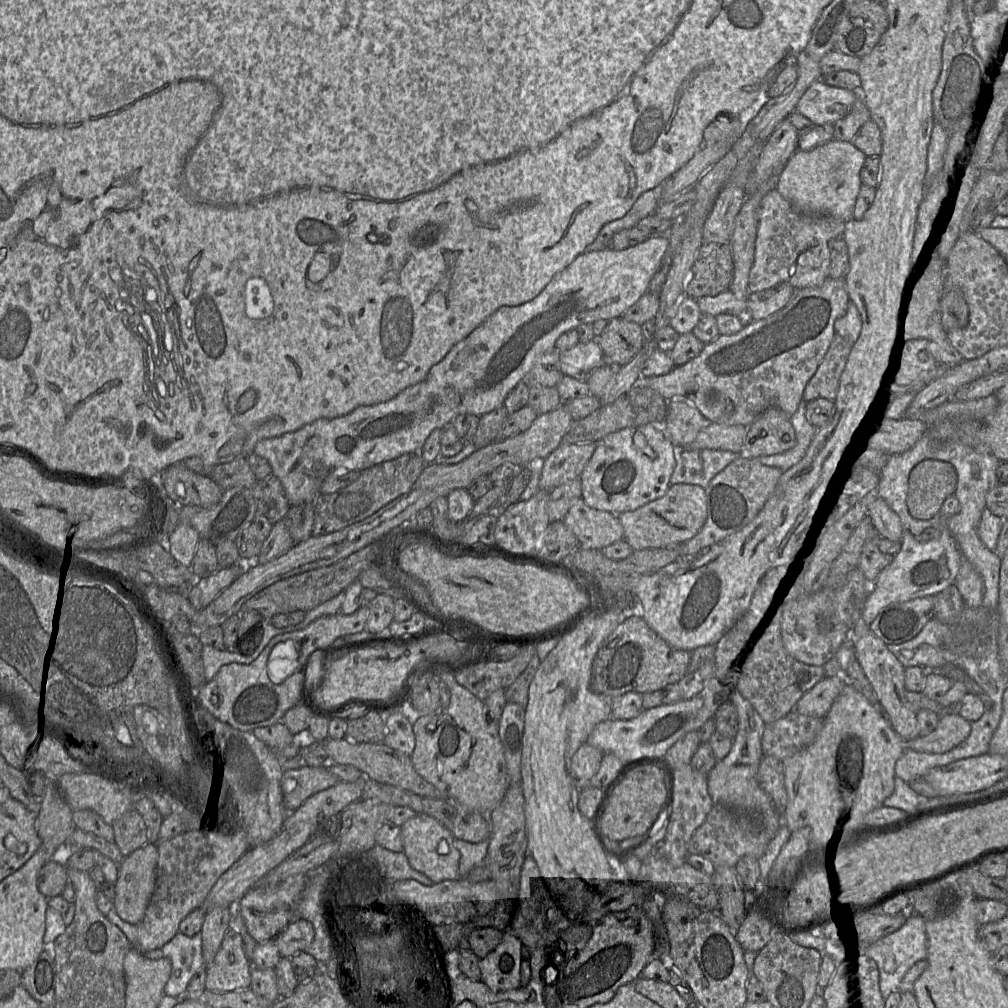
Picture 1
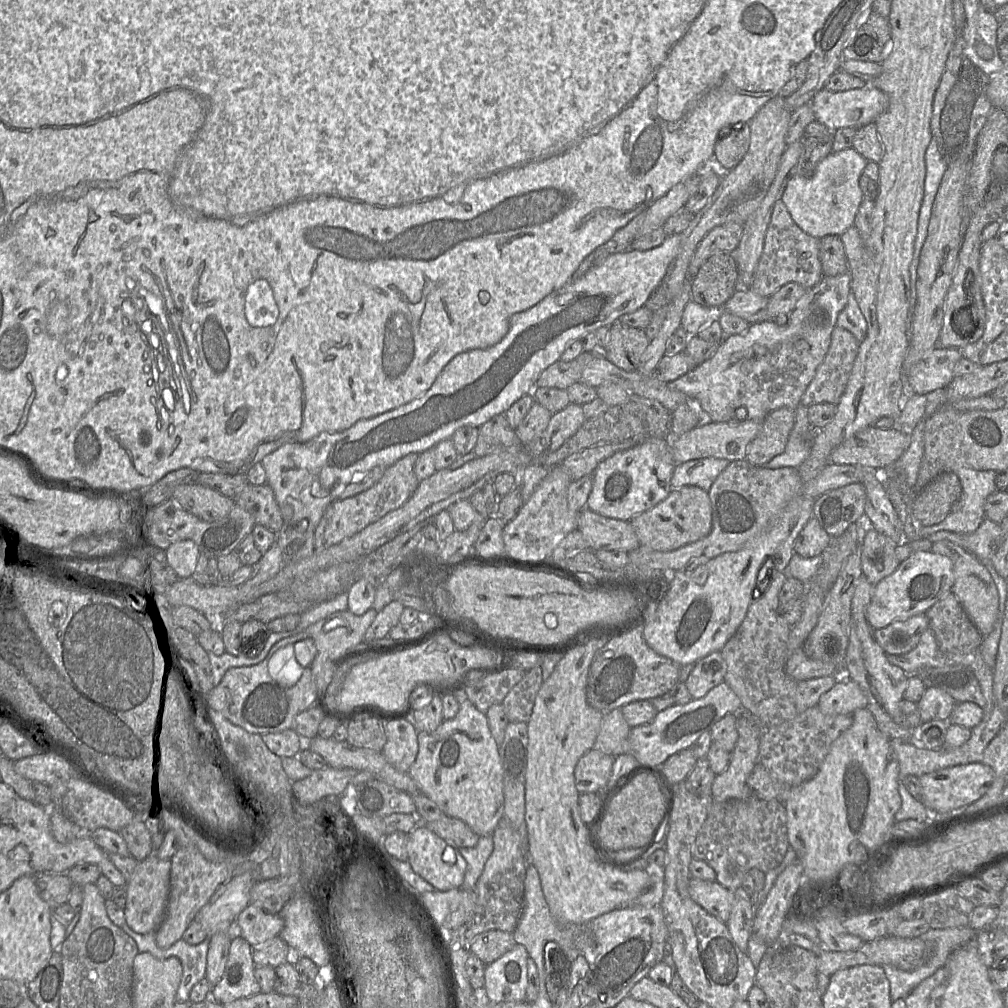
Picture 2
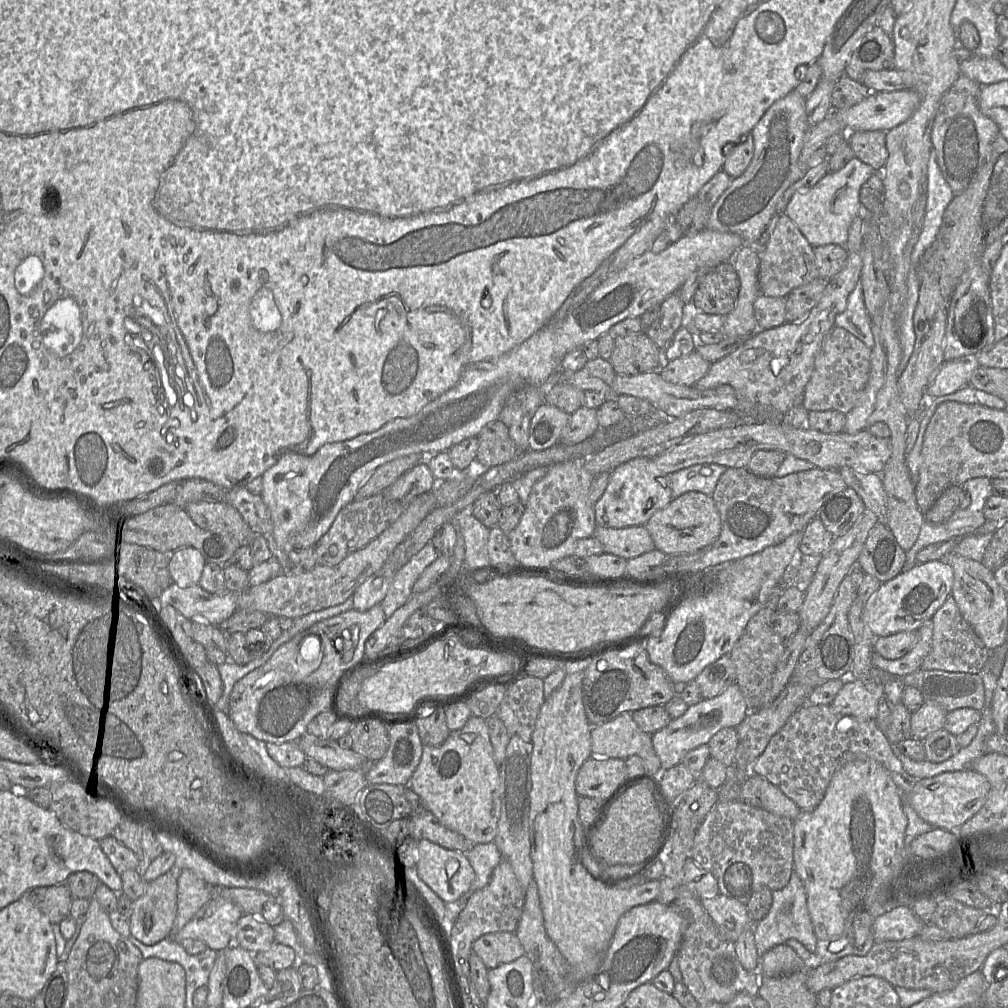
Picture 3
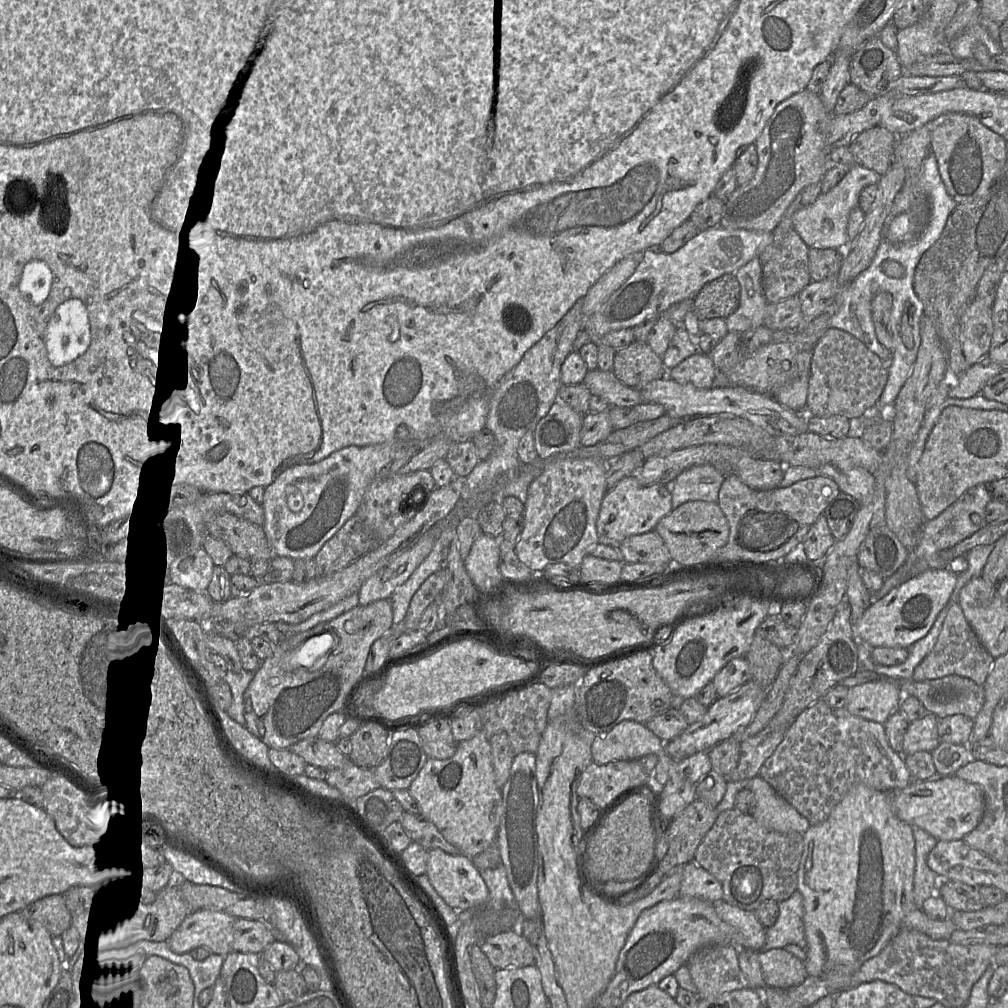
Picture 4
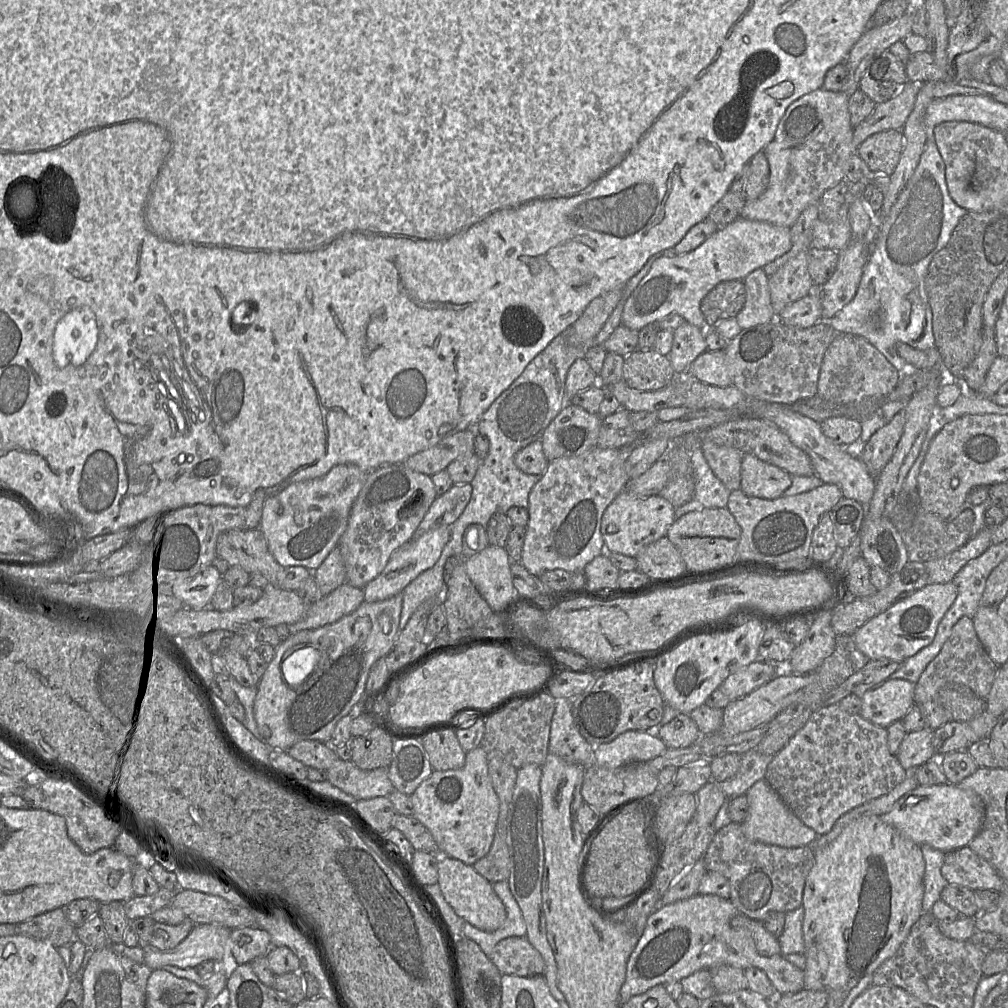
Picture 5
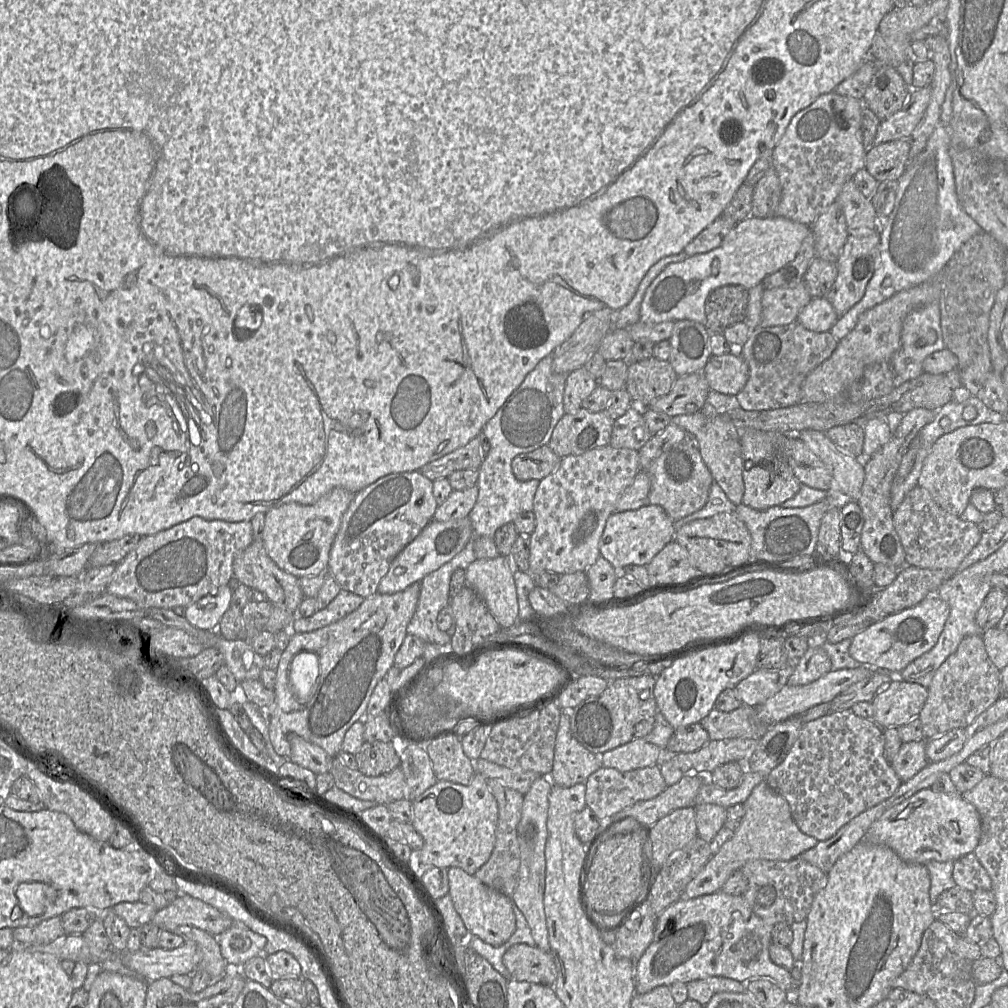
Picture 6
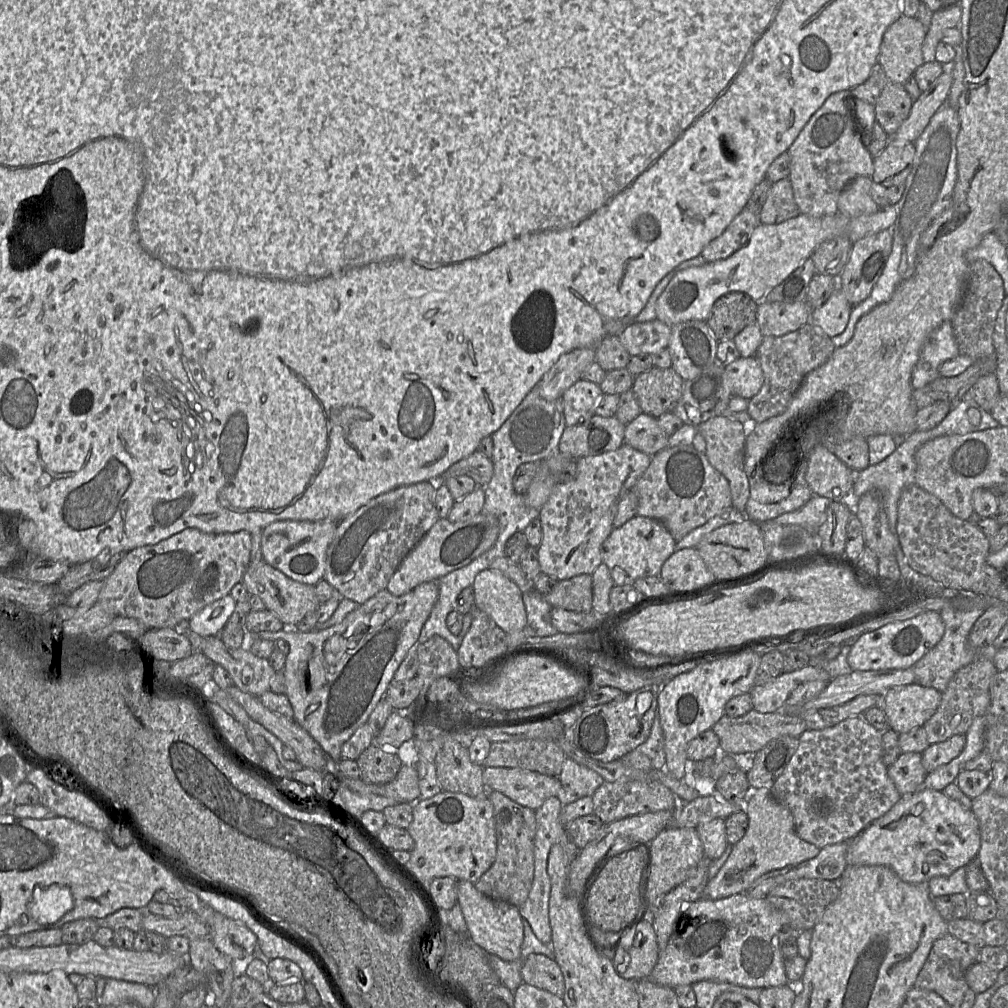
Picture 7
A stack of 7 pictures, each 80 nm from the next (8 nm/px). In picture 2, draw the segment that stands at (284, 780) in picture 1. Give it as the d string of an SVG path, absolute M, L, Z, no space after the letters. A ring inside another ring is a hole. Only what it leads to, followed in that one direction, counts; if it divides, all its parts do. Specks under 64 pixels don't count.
M326 767L312 770L308 777L292 782L299 806L308 807L327 796L340 797L351 783L349 769Z

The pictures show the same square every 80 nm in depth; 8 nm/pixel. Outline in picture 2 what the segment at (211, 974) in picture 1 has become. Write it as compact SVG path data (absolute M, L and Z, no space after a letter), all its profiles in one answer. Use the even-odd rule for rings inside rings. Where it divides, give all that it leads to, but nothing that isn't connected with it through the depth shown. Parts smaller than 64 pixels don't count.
M241 937L230 940L229 954L221 980L211 988L210 997L221 1005L261 993L254 976L252 947Z

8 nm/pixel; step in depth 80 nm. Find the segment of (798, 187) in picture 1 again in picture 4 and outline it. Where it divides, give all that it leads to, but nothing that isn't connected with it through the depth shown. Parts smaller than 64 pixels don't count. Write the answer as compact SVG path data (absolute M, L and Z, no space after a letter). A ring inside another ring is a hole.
M861 164L852 166L836 186L821 193L806 207L797 210L792 216L795 231L809 248L832 248L845 250L849 245L848 219L851 210L859 205L859 194L868 184L877 184L883 175Z

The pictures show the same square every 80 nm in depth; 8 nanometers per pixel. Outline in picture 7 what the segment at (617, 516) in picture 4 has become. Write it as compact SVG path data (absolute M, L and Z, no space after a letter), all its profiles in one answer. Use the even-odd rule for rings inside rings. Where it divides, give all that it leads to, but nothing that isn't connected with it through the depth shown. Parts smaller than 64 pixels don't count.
M635 515L621 527L612 529L601 547L601 556L614 584L623 586L634 585L640 578L659 576L663 564L676 550L676 540L661 522Z

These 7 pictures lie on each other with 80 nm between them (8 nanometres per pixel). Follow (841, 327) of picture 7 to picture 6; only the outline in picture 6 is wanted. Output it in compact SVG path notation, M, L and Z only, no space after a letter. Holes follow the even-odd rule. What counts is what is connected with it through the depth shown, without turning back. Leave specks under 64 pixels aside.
M826 297L812 298L801 310L796 322L811 331L830 332L839 317Z

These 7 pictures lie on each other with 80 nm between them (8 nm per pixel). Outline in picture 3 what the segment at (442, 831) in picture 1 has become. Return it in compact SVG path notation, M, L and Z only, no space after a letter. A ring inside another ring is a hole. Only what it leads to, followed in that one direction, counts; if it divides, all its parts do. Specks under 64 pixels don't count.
M426 839L418 840L417 846L419 851L417 873L446 904L459 901L470 891L476 875L463 853L448 850Z

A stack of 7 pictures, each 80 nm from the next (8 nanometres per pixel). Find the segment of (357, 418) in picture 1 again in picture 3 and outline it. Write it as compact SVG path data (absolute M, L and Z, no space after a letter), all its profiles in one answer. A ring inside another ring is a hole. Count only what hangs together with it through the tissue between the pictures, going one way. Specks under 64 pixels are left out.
M704 229L701 231L698 231L696 233L685 233L677 242L666 248L665 250L661 252L652 252L651 250L647 250L645 253L642 255L636 257L633 259L626 267L623 269L619 270L618 272L615 272L611 275L609 275L589 296L588 298L581 303L580 305L576 306L573 309L568 310L568 313L566 313L563 316L559 316L557 313L553 318L551 318L540 330L538 330L536 333L534 333L530 338L528 338L526 341L524 341L522 344L518 345L515 347L513 350L508 352L507 354L503 355L502 357L494 360L494 361L488 361L488 362L481 362L481 363L476 363L469 365L468 367L465 368L463 371L458 383L451 388L450 390L446 391L439 397L435 398L431 402L429 402L426 406L423 407L423 409L418 412L417 414L408 417L408 418L396 418L388 423L386 423L384 426L382 426L380 429L371 432L371 433L366 433L366 434L361 434L358 435L357 437L350 439L350 440L345 440L341 442L334 442L334 443L329 443L325 444L323 447L321 447L315 454L313 455L304 455L304 454L299 454L295 452L289 452L284 455L282 455L279 460L268 470L266 470L262 476L263 479L263 490L262 490L262 498L267 505L267 508L269 510L270 518L273 524L273 530L272 534L270 535L269 539L271 539L276 546L276 548L281 549L285 552L289 552L293 549L305 549L305 548L314 548L317 542L321 539L321 537L327 533L327 531L330 529L331 525L333 524L335 518L337 517L338 513L340 510L351 503L352 501L355 500L357 491L359 488L364 484L364 482L373 474L373 472L380 467L383 464L386 464L387 462L390 462L392 460L395 460L399 457L407 456L410 454L423 454L423 455L432 455L434 453L438 453L441 451L448 451L452 446L455 444L460 443L461 441L467 439L467 438L472 438L476 437L480 430L484 428L487 424L494 422L498 419L499 414L502 410L502 407L504 405L505 400L507 397L512 393L513 390L515 390L519 385L522 383L529 383L533 385L540 386L542 385L548 378L549 376L557 371L560 368L560 364L564 358L564 356L570 352L571 350L580 347L583 343L589 340L598 340L598 338L605 334L608 333L609 330L616 325L617 323L625 320L626 318L640 318L647 310L651 309L655 305L661 305L666 298L668 298L670 295L679 292L681 287L684 285L686 282L687 278L689 275L695 271L701 271L702 273L706 270L709 270L718 264L730 260L731 256L742 246L745 244L748 244L745 242L745 240L738 234L732 233L732 232L721 232L721 231L713 231L713 230L708 230Z

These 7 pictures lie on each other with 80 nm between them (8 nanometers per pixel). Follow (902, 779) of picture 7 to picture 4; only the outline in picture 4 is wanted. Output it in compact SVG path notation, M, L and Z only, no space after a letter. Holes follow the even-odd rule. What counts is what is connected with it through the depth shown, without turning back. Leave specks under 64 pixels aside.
M932 713L909 723L900 754L907 756L919 751L931 753L940 742L938 724L939 718Z

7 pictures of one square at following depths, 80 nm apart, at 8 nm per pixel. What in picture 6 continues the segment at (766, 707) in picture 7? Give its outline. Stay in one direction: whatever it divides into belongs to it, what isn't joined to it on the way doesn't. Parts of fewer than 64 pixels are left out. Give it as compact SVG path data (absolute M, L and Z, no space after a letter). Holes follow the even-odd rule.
M786 664L781 669L756 669L734 688L743 704L756 708L787 685L795 667Z

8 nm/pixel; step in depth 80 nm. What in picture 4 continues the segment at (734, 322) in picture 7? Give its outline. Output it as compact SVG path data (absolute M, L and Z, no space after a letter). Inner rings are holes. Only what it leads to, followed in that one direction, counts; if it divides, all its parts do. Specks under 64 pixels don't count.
M734 273L705 284L693 299L693 311L700 319L726 319L740 303L740 283Z

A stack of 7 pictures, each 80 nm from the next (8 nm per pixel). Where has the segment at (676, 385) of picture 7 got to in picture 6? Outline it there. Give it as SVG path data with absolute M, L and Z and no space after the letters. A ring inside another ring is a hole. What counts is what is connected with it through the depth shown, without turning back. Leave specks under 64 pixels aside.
M653 356L628 363L626 388L633 402L646 408L653 399L668 394L677 379L678 375L668 360Z

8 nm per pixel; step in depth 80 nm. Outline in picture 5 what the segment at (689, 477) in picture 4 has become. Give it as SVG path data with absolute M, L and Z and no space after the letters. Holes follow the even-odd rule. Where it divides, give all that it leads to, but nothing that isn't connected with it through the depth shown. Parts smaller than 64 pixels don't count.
M700 447L693 448L691 462L695 479L695 492L691 501L675 508L675 520L682 515L704 508L726 508L730 491L714 474Z

